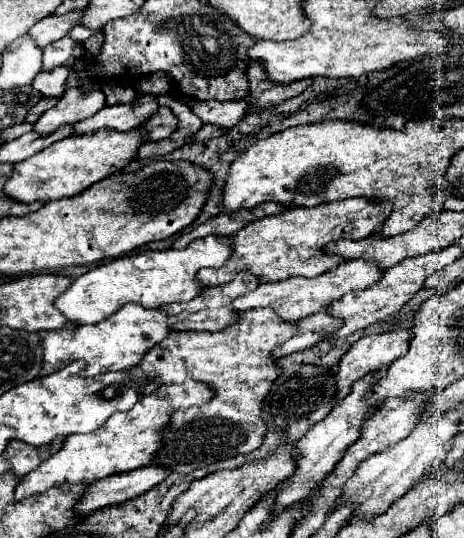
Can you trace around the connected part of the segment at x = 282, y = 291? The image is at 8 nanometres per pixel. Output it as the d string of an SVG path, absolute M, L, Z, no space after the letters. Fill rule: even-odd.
M353 259L353 261L345 261L337 269L331 269L315 279L289 277L289 279L275 281L275 283L263 283L255 291L249 291L247 295L235 299L233 309L247 311L247 309L255 309L255 307L273 307L279 313L279 317L283 317L285 321L299 321L299 319L305 319L309 315L315 315L315 313L327 309L331 301L341 299L345 293L369 289L371 285L381 281L381 277L383 277L383 269L377 265L377 261Z

